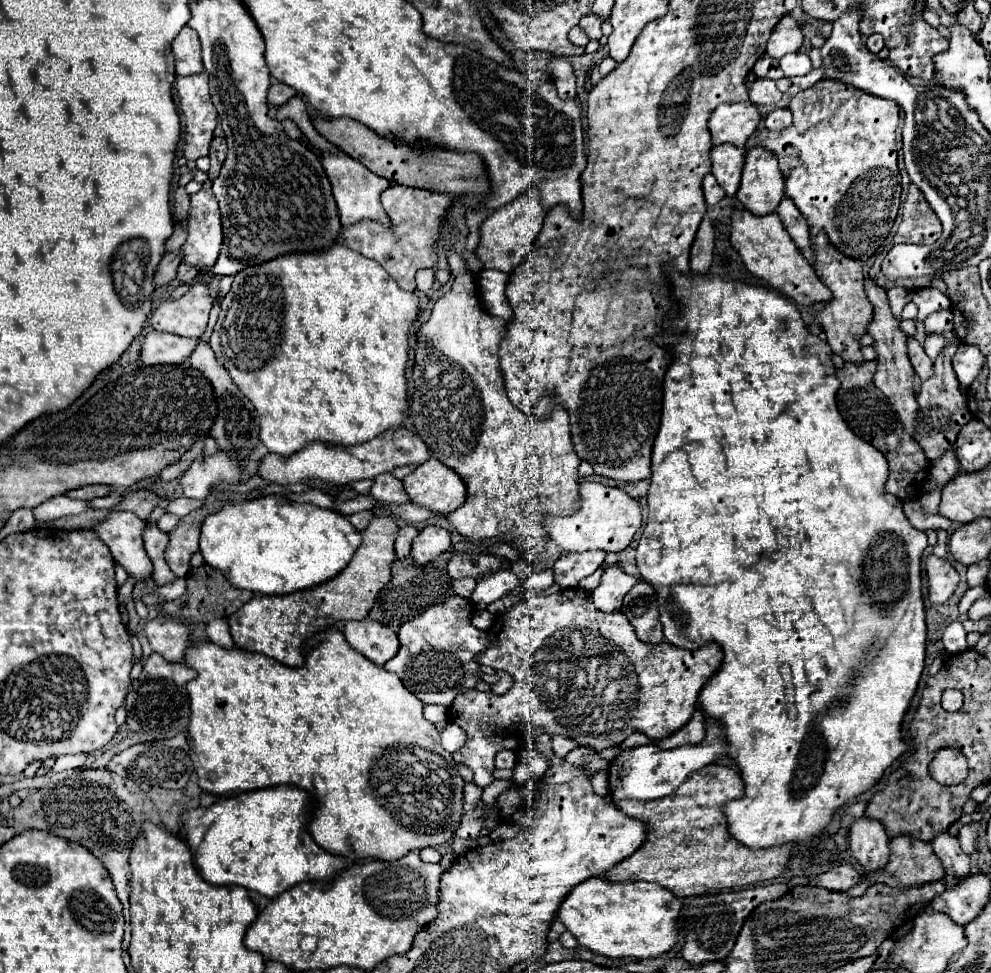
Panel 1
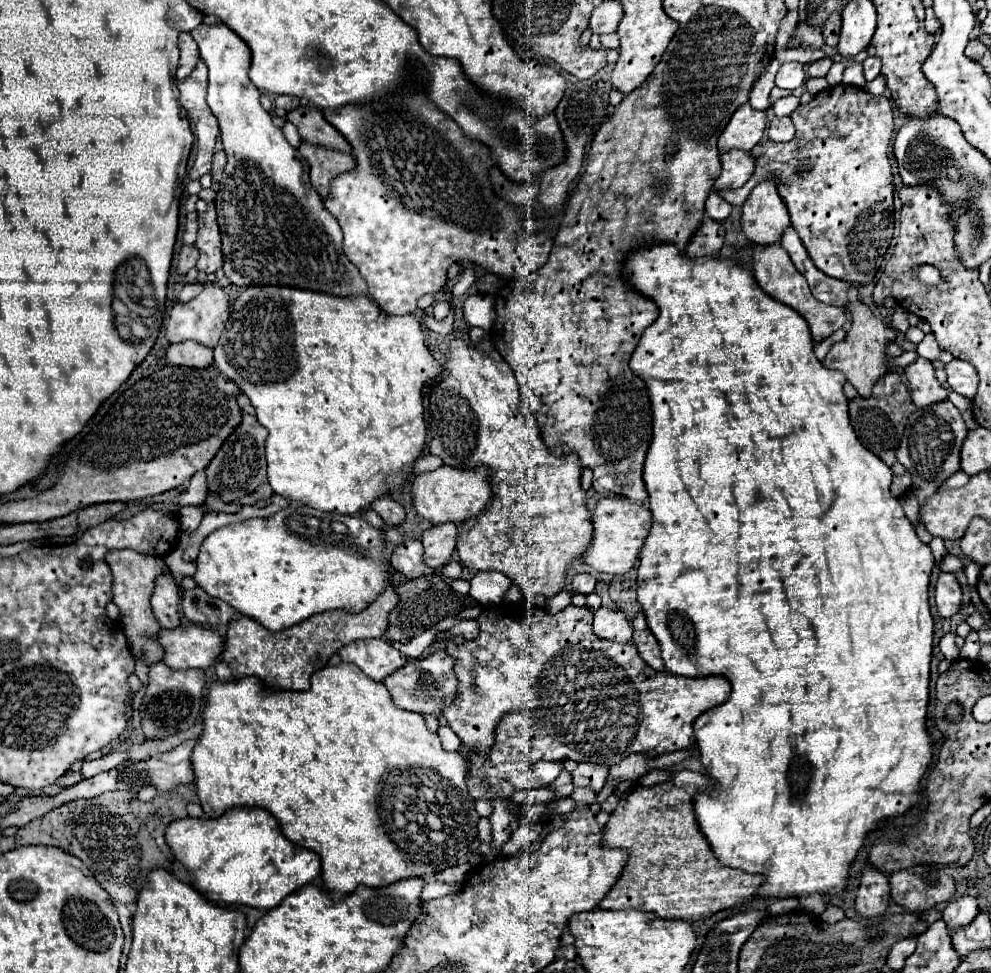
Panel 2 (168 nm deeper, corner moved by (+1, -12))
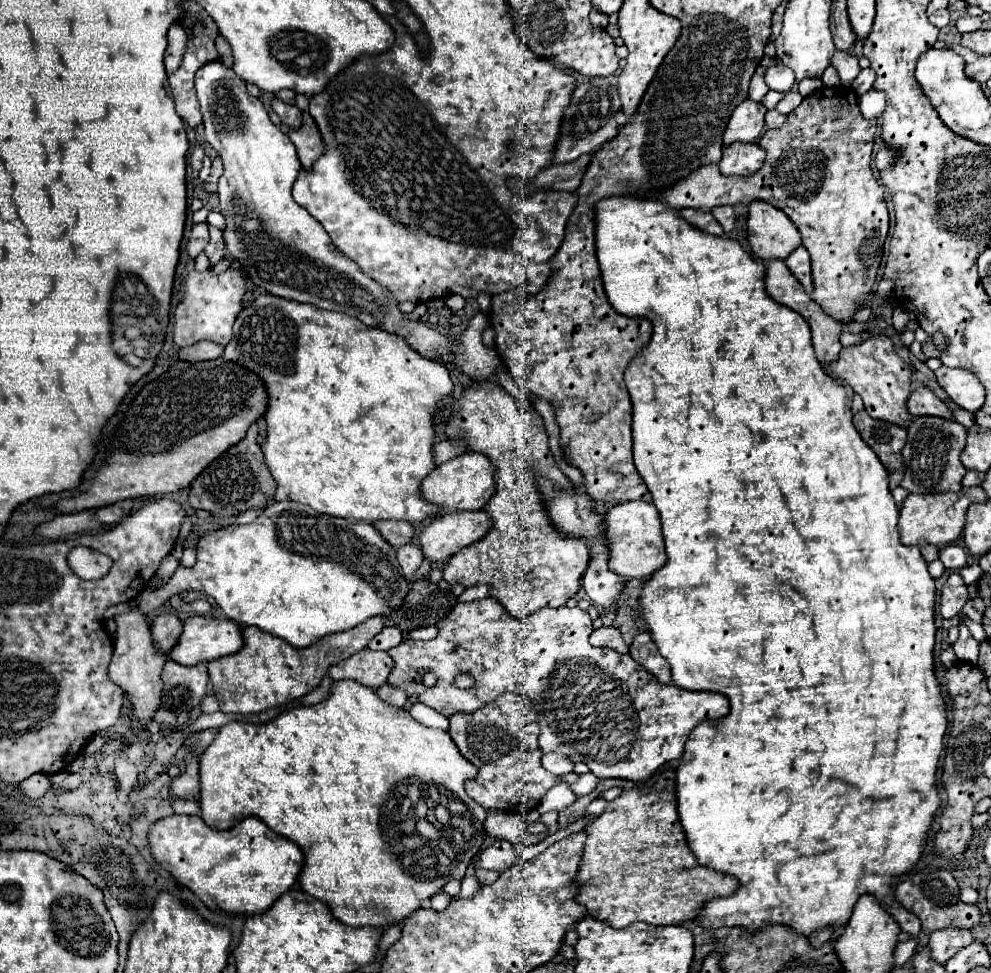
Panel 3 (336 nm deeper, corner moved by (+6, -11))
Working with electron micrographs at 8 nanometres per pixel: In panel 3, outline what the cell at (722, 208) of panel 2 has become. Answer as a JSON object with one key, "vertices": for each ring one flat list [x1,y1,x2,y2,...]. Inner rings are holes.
{"vertices":[[720,205,712,209,712,215,716,217,716,221,724,227,726,233,730,233,734,229,734,209,730,205]]}

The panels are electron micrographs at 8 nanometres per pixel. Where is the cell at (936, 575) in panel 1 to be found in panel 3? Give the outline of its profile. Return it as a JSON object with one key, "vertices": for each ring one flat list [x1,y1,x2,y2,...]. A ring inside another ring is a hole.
{"vertices":[[952,573,944,587,942,587,942,599,940,599,940,615,944,619,952,619,962,613,964,603,968,601,968,591,958,573]]}

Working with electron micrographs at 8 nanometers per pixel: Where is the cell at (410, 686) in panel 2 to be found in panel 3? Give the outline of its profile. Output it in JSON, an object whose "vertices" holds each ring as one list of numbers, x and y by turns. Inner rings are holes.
{"vertices":[[388,681,382,683,376,689,376,693,384,703,390,703,390,705,396,705,396,707,404,707,404,703,408,701,408,693,402,687,396,687,396,685,388,683]]}

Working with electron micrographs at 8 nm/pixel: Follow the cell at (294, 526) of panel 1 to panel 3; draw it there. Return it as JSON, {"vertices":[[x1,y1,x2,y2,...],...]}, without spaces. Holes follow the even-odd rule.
{"vertices":[[294,501,268,505,254,523,224,527,202,535,196,551,198,559,194,567,180,565,162,589,144,591,140,595,138,605,142,607,142,613,154,615,154,611,174,593,198,591,212,597,238,625,256,625,290,645,306,647,328,633,354,627,366,617,390,615,394,607,400,607,410,589,398,567,394,547,372,527,372,523,352,523,332,515,316,515,310,507]]}

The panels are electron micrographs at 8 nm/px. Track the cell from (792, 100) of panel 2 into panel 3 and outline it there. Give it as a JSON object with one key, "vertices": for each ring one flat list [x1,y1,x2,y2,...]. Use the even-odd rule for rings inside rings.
{"vertices":[[788,91,788,93,784,95,784,99,776,105,776,111,788,115,790,111,794,111,794,109,800,105,800,101,802,101,802,95,800,95,798,91]]}

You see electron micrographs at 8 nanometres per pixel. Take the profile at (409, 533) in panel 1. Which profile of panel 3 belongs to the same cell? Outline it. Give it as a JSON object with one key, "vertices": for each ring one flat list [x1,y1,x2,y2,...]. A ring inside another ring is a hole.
{"vertices":[[412,543,396,549,396,555,398,555,398,563,400,563,402,573,404,573,406,579,410,579,414,575,414,571,420,567,420,563,424,559,420,547,418,545,412,545]]}

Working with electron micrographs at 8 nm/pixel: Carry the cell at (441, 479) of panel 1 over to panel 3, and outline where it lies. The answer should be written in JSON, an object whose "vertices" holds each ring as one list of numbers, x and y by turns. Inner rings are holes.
{"vertices":[[466,451,442,465,438,465,428,477,422,479,420,495,428,503,440,509,440,515,454,513,454,511,480,511,490,497,494,495,494,465,490,459,482,457,480,453]]}

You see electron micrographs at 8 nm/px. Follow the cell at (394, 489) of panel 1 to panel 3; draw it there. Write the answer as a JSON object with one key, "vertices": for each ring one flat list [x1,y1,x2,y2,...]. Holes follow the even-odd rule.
{"vertices":[[382,519,382,521,376,521,374,527,382,533,382,537,394,547,402,547,406,543,412,541,414,537,414,529,408,521,394,521,394,519]]}

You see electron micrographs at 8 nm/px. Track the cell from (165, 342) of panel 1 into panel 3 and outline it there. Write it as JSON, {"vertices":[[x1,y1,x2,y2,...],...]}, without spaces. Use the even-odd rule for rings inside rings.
{"vertices":[[198,341,194,345,180,349,182,361,208,361,208,359,216,359,220,355,222,355,222,347,216,343,210,343,210,341]]}

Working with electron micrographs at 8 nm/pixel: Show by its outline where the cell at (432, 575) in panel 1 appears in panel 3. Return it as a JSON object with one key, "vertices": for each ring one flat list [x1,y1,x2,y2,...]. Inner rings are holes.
{"vertices":[[420,579,412,585,402,605,390,613,390,623,404,633,436,625,454,607,454,593,444,591,430,579]]}

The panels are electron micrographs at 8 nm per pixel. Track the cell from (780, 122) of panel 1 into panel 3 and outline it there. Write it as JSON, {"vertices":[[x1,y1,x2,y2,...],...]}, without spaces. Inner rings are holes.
{"vertices":[[772,109,772,111,766,113,766,127,768,127,768,129,778,129,778,127,782,127,784,123,786,123,786,115,778,113,776,109]]}

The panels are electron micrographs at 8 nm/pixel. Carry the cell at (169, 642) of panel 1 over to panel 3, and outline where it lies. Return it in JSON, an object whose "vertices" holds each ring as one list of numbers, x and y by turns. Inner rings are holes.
{"vertices":[[190,617,184,623,184,631,168,657,180,665,208,663,216,657,232,655,242,647,242,627,234,621]]}

